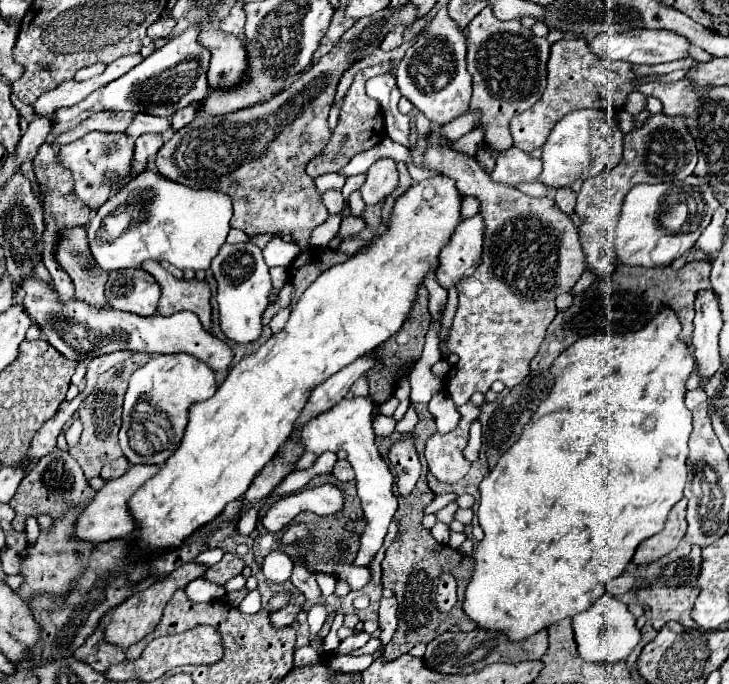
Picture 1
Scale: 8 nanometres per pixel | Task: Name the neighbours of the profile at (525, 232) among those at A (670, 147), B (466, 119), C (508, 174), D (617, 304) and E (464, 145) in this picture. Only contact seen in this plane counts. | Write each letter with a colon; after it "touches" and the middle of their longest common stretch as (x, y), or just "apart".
A: touches (581, 247)
B: touches (444, 136)
C: touches (500, 183)
D: touches (542, 341)
E: touches (462, 151)

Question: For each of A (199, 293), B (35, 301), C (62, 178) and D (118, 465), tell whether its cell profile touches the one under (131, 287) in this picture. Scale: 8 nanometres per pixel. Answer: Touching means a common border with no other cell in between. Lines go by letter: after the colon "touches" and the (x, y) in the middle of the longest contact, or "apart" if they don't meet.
A: touches (157, 283)
B: touches (131, 312)
C: apart
D: apart

